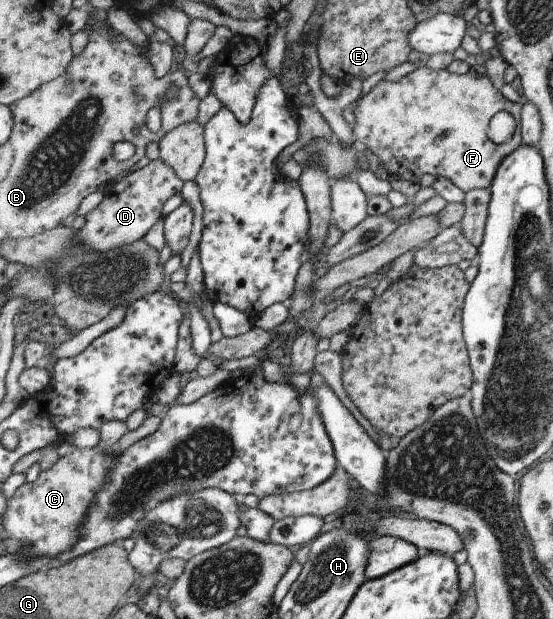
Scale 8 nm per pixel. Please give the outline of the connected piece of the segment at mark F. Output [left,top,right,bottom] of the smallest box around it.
[353,66,522,193]

